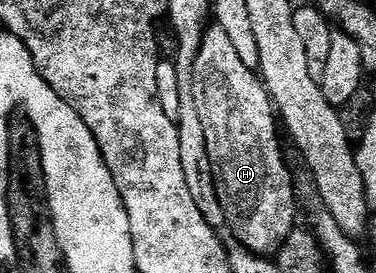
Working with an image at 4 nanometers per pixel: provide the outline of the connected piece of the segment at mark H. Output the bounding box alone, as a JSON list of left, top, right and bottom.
[192,24,296,255]

